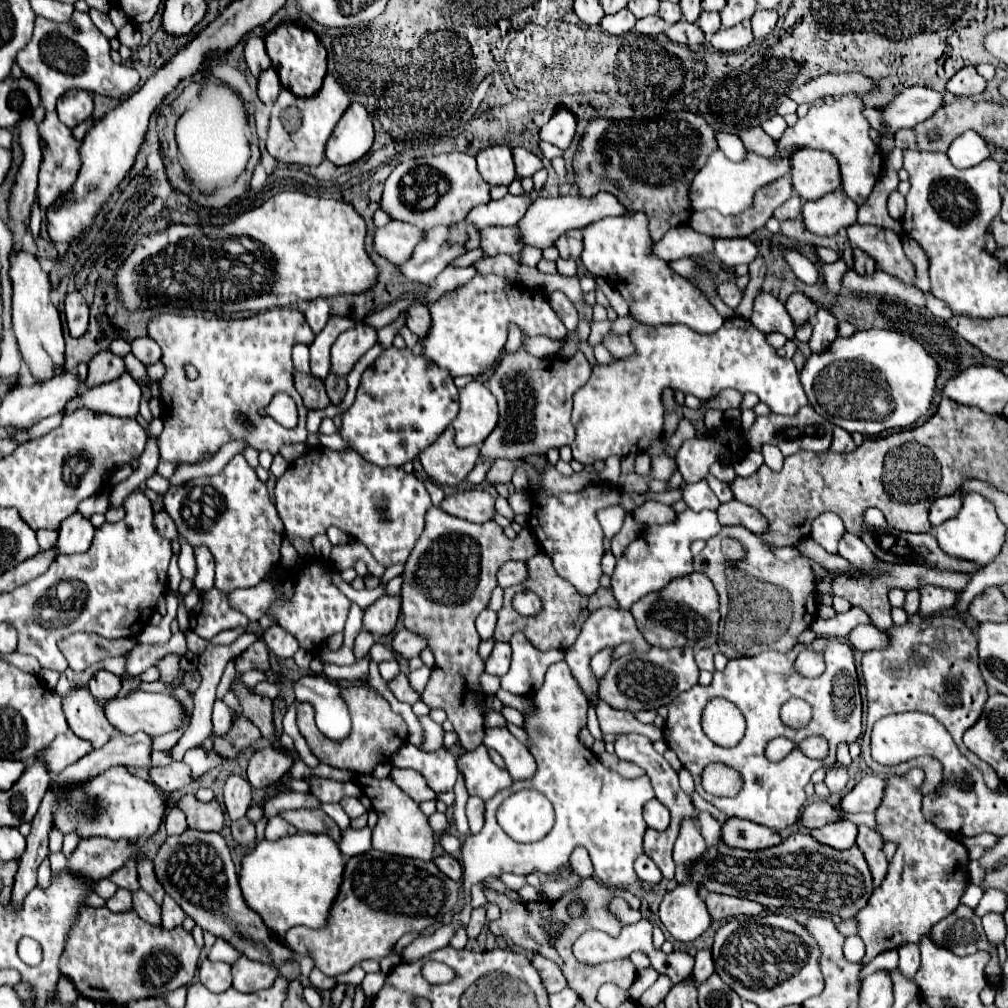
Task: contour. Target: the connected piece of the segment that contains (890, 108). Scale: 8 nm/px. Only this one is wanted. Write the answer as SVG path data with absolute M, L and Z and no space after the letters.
M927 86L905 88L885 108L881 108L881 124L885 126L885 134L895 136L901 128L913 128L915 124L927 120L941 104L943 96Z

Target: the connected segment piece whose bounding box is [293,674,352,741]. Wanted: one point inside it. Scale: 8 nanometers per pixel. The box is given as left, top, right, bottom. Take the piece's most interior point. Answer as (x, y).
(332, 717)

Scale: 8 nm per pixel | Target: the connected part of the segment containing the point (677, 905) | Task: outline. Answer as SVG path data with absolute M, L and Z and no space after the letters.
M681 884L681 886L673 888L671 892L667 892L659 906L659 918L661 918L663 926L669 930L669 934L681 942L691 942L691 940L699 938L711 924L711 914L707 912L705 900L699 896L695 884L685 884L685 886Z

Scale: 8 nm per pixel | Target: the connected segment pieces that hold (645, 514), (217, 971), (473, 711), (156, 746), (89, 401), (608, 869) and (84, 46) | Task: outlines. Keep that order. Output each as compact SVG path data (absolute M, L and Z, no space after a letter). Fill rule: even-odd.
M645 502L643 506L637 506L631 516L639 526L653 526L653 524L661 524L661 522L665 524L669 520L675 520L673 508L659 502Z
M205 960L199 968L199 980L211 992L223 992L223 990L231 988L231 982L233 982L231 966L225 962Z
M431 506L425 516L425 528L423 536L411 550L411 556L405 562L403 570L403 586L401 586L401 610L405 616L405 628L425 634L429 638L429 648L435 654L435 666L433 674L429 678L429 684L423 690L423 702L431 708L443 708L447 712L447 718L455 726L455 732L461 738L461 746L471 752L475 750L481 740L483 740L483 712L479 710L479 700L485 696L479 686L479 676L485 670L483 660L477 654L479 646L479 634L475 628L475 618L479 616L481 610L487 608L489 598L493 588L497 586L497 570L507 562L507 560L521 560L521 556L535 556L539 552L537 538L531 534L531 530L523 528L515 540L509 540L503 532L501 526L495 522L485 522L485 524L473 524L461 518L455 518L447 512L443 512L437 506Z
M179 728L172 732L154 738L153 746L151 746L151 748L153 748L153 752L171 749L175 744L177 744L179 738L183 736L184 732L184 729Z
M125 370L119 380L101 384L99 388L87 390L79 400L71 400L67 406L67 414L79 406L85 406L93 412L107 412L119 418L135 418L139 412L141 390L137 380Z
M565 662L553 664L545 674L545 684L529 696L533 710L525 714L523 730L529 738L529 752L537 760L537 772L529 780L515 780L511 788L497 792L491 800L485 802L485 824L479 834L469 834L461 846L461 864L463 864L463 892L465 908L457 912L449 924L437 928L435 934L427 938L415 938L401 954L405 962L419 960L439 948L445 948L455 934L463 928L471 916L471 886L481 882L487 876L501 876L505 872L527 876L533 872L559 874L569 868L569 856L575 846L585 846L593 866L595 877L609 888L623 888L637 880L633 862L643 854L643 834L647 824L643 820L643 806L655 798L651 782L647 776L627 780L609 768L605 768L597 756L579 742L579 730L587 724L587 698L571 676L571 670ZM523 788L539 790L555 808L553 830L537 842L521 844L511 840L501 826L497 824L495 812L499 804L513 792Z
M73 12L73 22L75 26L37 18L31 42L17 56L17 64L21 66L23 74L29 80L35 80L41 102L47 110L55 110L57 98L73 88L117 98L131 92L139 84L139 74L135 68L125 68L109 58L109 40L95 28L95 24L91 24L89 14Z

